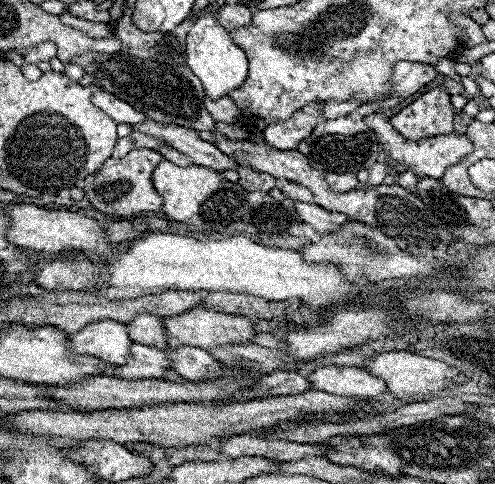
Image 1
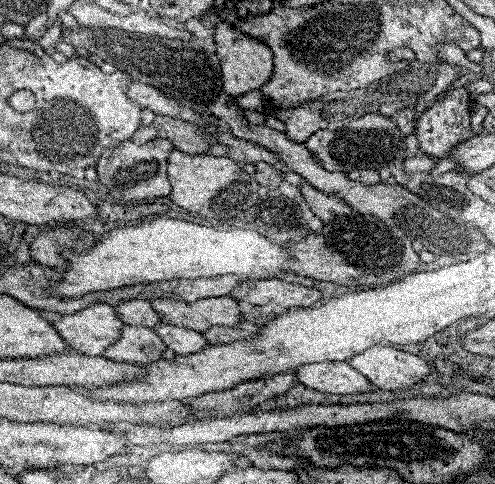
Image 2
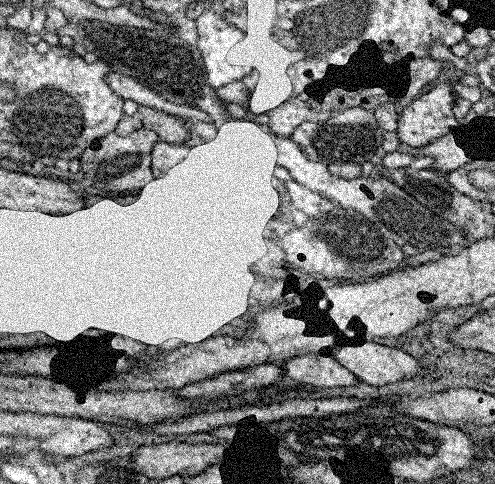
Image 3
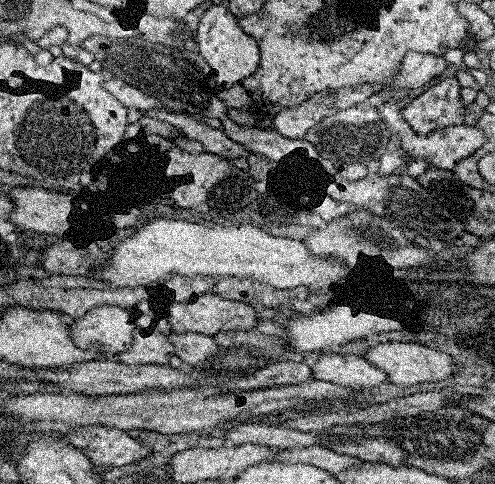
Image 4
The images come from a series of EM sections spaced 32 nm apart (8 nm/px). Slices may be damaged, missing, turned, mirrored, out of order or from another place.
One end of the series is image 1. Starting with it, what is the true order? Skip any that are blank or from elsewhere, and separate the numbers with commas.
1, 4, 3, 2

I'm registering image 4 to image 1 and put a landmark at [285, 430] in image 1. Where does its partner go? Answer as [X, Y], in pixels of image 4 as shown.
[289, 419]

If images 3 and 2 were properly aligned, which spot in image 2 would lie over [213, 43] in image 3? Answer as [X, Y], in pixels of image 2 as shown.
[229, 51]

